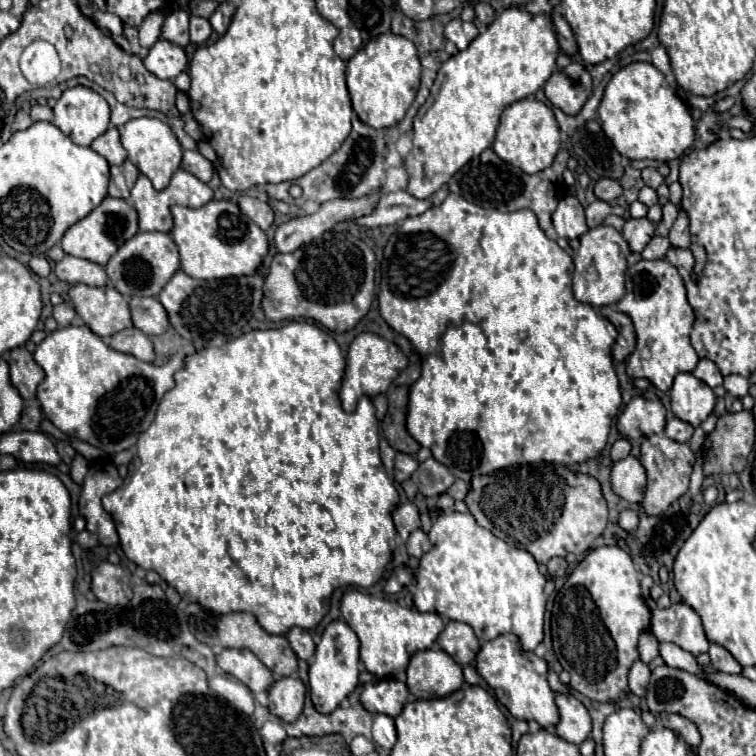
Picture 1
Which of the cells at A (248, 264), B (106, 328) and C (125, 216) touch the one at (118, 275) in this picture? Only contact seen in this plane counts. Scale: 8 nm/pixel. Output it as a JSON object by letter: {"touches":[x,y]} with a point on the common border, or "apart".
{"A":{"touches":[177,249]},"B":{"touches":[118,291]},"C":{"touches":[120,246]}}

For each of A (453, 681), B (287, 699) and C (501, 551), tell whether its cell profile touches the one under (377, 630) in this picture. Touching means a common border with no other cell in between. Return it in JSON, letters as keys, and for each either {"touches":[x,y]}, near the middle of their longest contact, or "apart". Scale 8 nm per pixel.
{"A":{"touches":[417,651]},"B":"apart","C":{"touches":[429,612]}}

